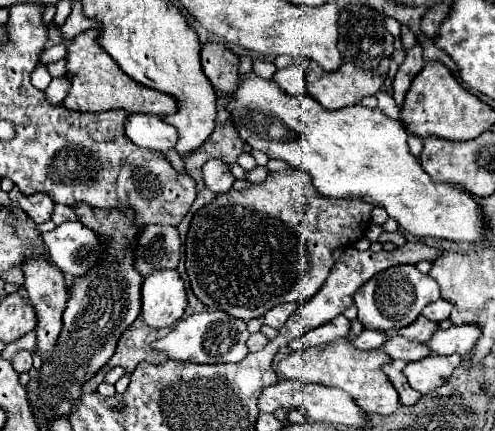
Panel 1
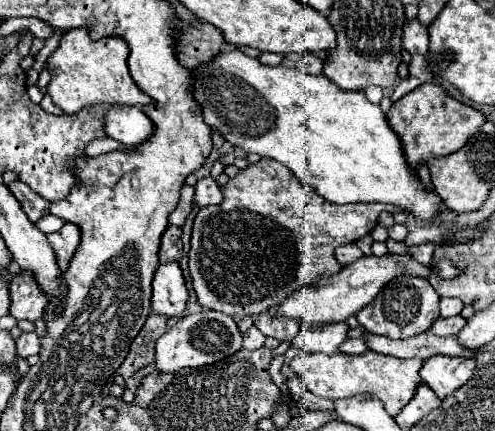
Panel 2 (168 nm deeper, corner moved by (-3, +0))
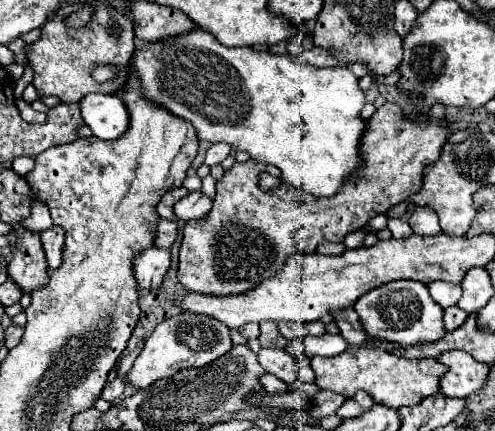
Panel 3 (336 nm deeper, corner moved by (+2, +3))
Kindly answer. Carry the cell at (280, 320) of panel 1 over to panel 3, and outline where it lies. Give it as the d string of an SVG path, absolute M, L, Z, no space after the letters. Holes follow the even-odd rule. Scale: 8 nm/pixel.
M270 320L260 322L260 336L258 336L260 348L284 348L288 342L284 340L284 336L280 336L276 332L276 324Z

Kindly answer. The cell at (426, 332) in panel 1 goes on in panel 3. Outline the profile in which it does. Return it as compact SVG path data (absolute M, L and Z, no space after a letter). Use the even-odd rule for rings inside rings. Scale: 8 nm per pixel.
M450 306L450 308L444 310L444 326L446 326L448 332L452 332L460 324L464 324L466 318L468 318L468 314L462 308L458 308L458 306Z

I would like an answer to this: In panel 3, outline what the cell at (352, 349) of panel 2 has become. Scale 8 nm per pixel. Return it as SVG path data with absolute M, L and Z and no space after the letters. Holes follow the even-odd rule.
M324 334L324 336L304 336L304 346L310 356L338 356L348 348L348 342L340 334Z

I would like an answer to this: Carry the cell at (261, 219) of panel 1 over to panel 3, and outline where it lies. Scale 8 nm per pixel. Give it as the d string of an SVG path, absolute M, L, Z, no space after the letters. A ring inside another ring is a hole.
M386 102L380 106L366 124L366 132L360 140L360 158L362 164L356 174L352 174L340 188L338 194L330 198L316 196L300 196L298 188L282 182L278 190L262 192L258 188L258 174L268 172L272 176L280 176L280 170L270 164L258 164L256 160L248 160L244 164L236 162L232 170L224 172L224 178L216 184L216 198L210 214L204 220L190 220L184 226L184 238L180 248L178 262L178 280L186 290L192 292L212 292L214 296L228 296L236 292L246 292L252 284L272 276L284 260L296 252L316 252L320 242L342 242L348 232L364 228L376 214L386 214L392 206L406 202L412 194L422 188L422 170L432 164L440 156L440 148L448 138L446 126L436 126L430 122L412 122L400 116L400 108L396 104Z

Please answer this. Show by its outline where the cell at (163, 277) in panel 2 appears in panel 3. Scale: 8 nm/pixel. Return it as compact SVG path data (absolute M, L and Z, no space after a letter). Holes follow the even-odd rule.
M150 246L142 252L138 252L134 256L132 264L134 264L134 276L136 276L138 286L148 292L158 290L168 266L170 266L170 250Z

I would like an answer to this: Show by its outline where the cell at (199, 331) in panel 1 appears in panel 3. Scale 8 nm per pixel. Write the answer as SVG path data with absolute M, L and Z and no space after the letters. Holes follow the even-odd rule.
M182 312L178 316L166 318L146 340L144 350L138 354L134 360L134 366L126 374L128 382L136 390L144 390L152 386L156 380L174 376L180 370L190 370L190 368L202 368L222 354L226 354L232 348L230 340L230 330L222 322L210 318L210 316L200 316L192 312Z

